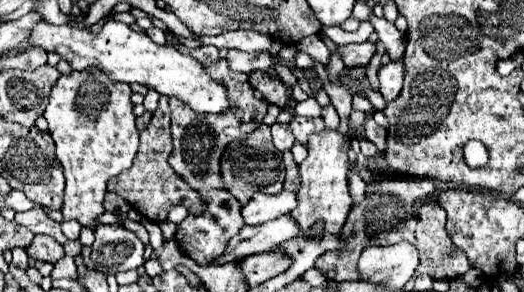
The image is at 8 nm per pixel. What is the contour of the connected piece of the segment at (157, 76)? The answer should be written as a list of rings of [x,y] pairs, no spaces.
[[[116,20],[106,22],[98,34],[90,34],[88,30],[78,30],[70,26],[54,26],[42,22],[34,28],[34,34],[30,36],[28,44],[42,46],[48,52],[58,52],[62,58],[70,62],[74,70],[86,70],[90,66],[96,66],[116,82],[126,82],[126,84],[138,82],[160,94],[176,96],[180,102],[184,102],[196,112],[222,114],[232,108],[230,98],[226,94],[226,86],[222,82],[212,80],[206,68],[196,58],[178,52],[170,44],[158,46],[144,32],[132,30]]]

